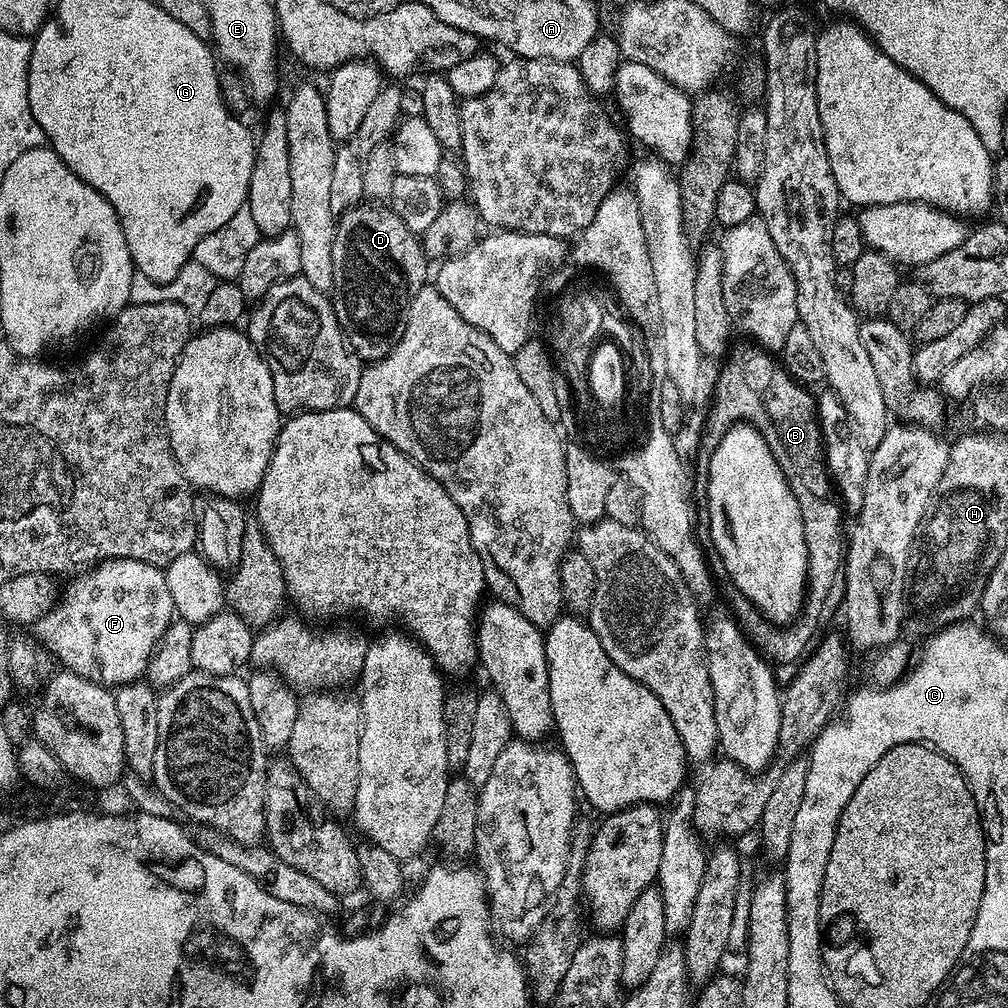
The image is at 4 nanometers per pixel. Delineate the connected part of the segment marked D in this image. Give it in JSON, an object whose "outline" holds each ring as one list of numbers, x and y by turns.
{"outline":[[360,202,357,208,348,208,341,216,339,213,335,223,336,233,332,239,333,285,330,289,332,308,336,311,344,337,353,350,359,352,360,359,375,362,387,356,402,338,410,302,414,302,414,294,418,294,429,279,430,260,418,236,407,228,398,213,383,203]]}

